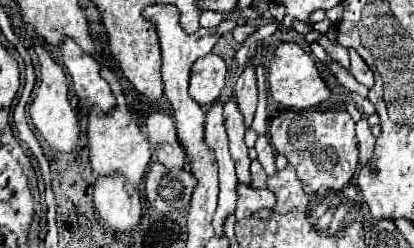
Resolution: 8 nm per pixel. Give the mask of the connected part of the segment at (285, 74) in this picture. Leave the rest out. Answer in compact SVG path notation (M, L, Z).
M282 43L274 51L274 57L270 61L270 71L268 71L268 89L276 103L280 103L286 109L294 109L294 111L316 107L330 97L330 89L322 81L312 55L306 53L302 47L298 47L296 43Z

